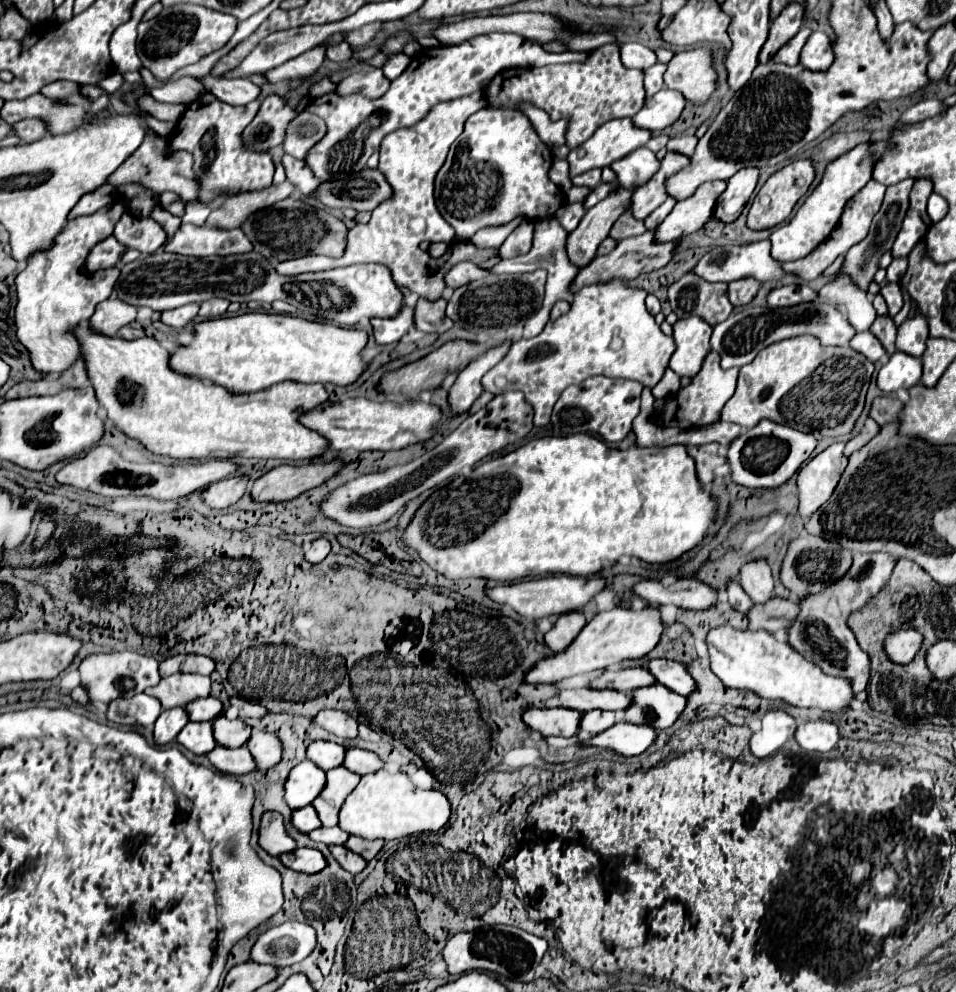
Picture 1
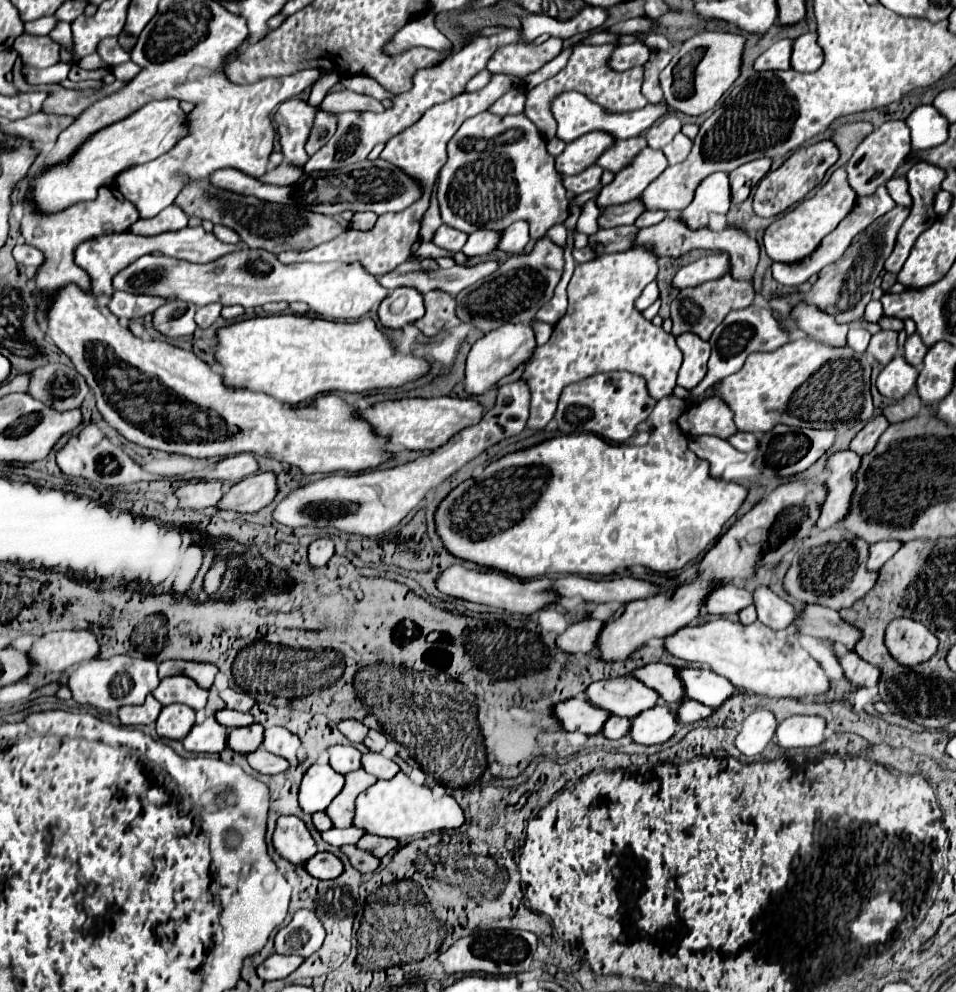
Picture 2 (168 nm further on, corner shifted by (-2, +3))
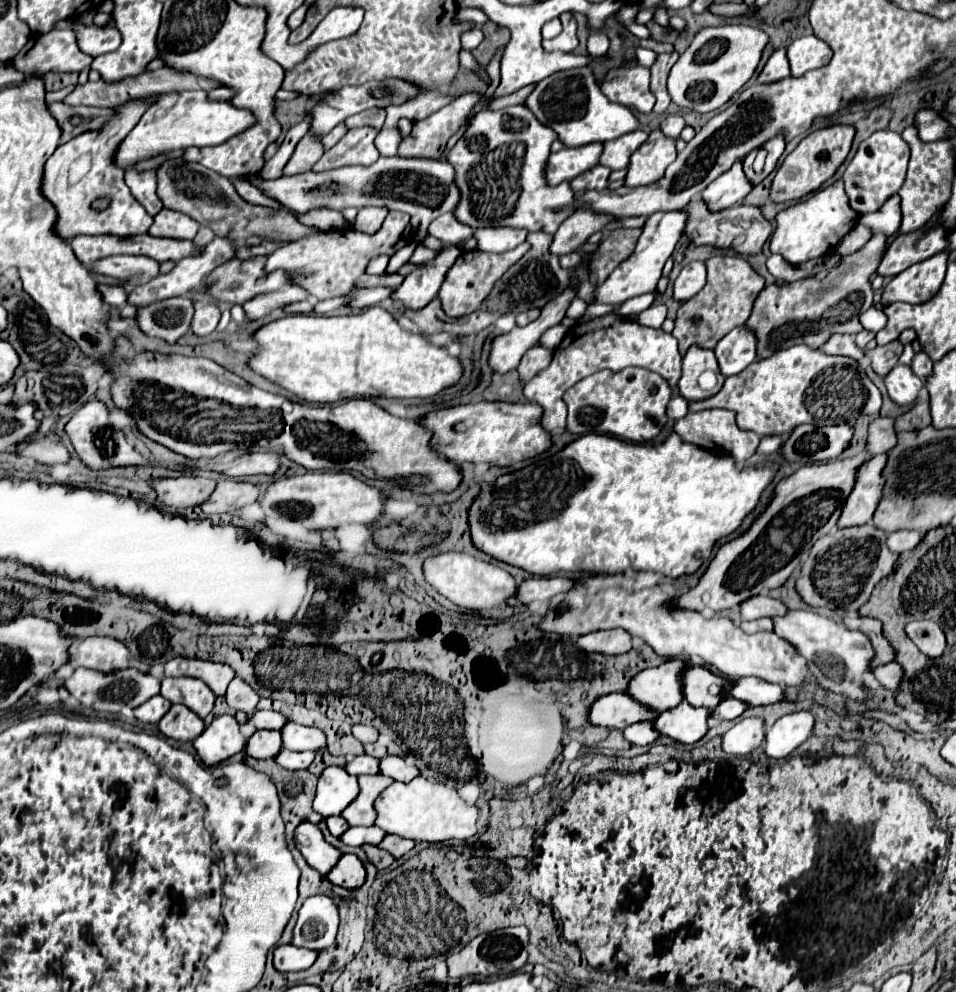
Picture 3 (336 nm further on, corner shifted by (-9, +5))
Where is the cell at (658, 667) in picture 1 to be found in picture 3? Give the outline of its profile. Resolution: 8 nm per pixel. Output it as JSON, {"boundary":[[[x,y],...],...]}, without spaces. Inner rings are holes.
{"boundary":[[[742,677],[734,681],[730,697],[742,699],[750,705],[774,705],[784,701],[784,687],[758,677]]]}

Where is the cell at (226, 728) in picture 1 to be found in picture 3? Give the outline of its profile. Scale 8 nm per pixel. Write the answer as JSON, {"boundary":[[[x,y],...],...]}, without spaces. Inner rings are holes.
{"boundary":[[[256,731],[246,745],[246,753],[254,759],[274,759],[282,749],[280,731]]]}

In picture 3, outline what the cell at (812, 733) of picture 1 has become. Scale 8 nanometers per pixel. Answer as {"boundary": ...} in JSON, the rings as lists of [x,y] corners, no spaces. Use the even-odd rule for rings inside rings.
{"boundary":[[[796,711],[792,715],[780,717],[764,737],[764,755],[770,759],[788,757],[798,745],[802,745],[812,735],[814,717],[806,711]]]}

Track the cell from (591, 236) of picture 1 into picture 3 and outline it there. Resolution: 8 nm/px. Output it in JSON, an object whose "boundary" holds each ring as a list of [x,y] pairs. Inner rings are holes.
{"boundary":[[[654,129],[646,143],[634,151],[628,165],[626,185],[638,187],[654,183],[666,171],[666,167],[676,159],[676,139],[666,137],[660,129]]]}

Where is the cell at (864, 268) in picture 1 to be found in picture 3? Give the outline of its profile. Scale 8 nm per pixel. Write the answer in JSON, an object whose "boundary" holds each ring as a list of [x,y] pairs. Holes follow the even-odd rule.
{"boundary":[[[874,233],[864,249],[856,251],[854,255],[842,257],[842,263],[834,267],[824,279],[808,277],[784,285],[766,285],[764,291],[760,291],[760,295],[756,297],[752,315],[746,321],[746,327],[754,331],[758,341],[758,359],[766,359],[776,351],[794,345],[820,349],[834,333],[860,333],[864,327],[860,325],[858,317],[872,307],[874,291],[870,285],[870,277],[876,273],[884,251],[886,235]]]}

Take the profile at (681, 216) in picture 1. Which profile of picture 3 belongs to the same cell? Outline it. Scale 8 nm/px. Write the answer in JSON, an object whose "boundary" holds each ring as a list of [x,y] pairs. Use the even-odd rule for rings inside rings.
{"boundary":[[[736,161],[724,175],[714,179],[704,191],[702,199],[708,203],[712,211],[722,211],[734,205],[740,205],[744,197],[752,191],[752,183],[746,179],[742,171],[742,161]]]}

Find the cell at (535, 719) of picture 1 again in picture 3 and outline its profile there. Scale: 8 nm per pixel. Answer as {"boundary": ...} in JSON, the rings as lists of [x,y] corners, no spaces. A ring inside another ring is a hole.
{"boundary":[[[610,693],[594,701],[588,721],[592,725],[602,725],[610,729],[624,729],[630,727],[632,723],[656,719],[658,711],[652,711],[650,707],[644,707],[642,703],[636,703],[626,693]]]}

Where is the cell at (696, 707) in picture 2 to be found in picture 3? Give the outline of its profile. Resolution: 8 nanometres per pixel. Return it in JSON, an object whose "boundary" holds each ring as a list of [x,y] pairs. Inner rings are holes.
{"boundary":[[[724,699],[724,703],[720,703],[714,711],[712,711],[712,717],[720,717],[720,719],[736,719],[740,717],[750,705],[740,701],[740,699]]]}

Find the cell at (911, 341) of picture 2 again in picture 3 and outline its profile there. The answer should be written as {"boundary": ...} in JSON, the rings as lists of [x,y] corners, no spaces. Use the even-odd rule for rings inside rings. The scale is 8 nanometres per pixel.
{"boundary":[[[920,351],[920,353],[916,353],[916,357],[914,357],[914,361],[912,361],[912,371],[920,377],[920,379],[926,379],[928,375],[932,375],[932,361],[930,361],[930,357],[924,353],[924,351]]]}

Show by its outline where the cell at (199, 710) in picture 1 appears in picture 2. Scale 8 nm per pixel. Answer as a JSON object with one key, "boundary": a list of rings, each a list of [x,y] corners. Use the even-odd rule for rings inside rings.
{"boundary":[[[221,709],[215,711],[215,719],[227,727],[227,729],[235,729],[235,727],[245,727],[253,723],[253,717],[249,713],[239,713],[239,711],[229,711],[229,709]]]}

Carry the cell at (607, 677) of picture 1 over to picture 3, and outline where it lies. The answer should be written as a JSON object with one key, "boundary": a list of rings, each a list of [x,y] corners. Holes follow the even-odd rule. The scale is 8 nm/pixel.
{"boundary":[[[688,667],[682,675],[684,699],[694,707],[716,707],[716,703],[728,697],[732,681],[724,675],[716,675],[706,667]]]}

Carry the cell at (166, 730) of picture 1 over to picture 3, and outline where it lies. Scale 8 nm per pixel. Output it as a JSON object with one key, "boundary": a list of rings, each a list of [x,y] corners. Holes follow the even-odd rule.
{"boundary":[[[172,705],[160,721],[160,731],[176,741],[194,741],[204,731],[204,723],[194,711],[188,711],[188,707]]]}

